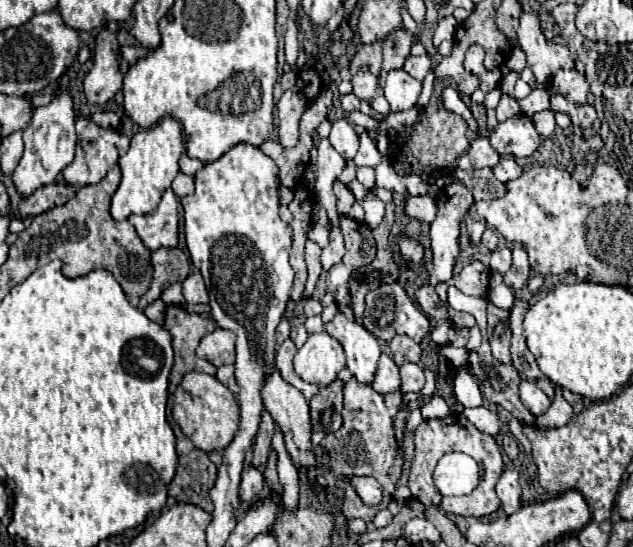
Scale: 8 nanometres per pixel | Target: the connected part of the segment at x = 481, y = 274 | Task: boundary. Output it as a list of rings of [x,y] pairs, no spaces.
[[[471,262],[459,274],[455,274],[449,280],[449,284],[453,284],[455,288],[469,296],[487,296],[489,274],[491,274],[489,268],[485,268],[481,262]]]

